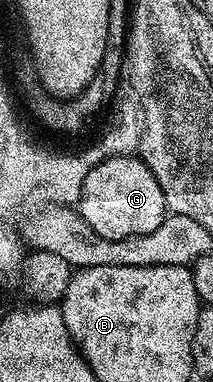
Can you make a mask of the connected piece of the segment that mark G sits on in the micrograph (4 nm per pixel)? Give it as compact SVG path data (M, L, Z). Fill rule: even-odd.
M129 154L107 156L97 162L84 176L82 197L76 203L78 214L104 240L124 240L128 236L144 236L156 232L168 217L164 192L152 176L152 172L142 163L141 157Z

